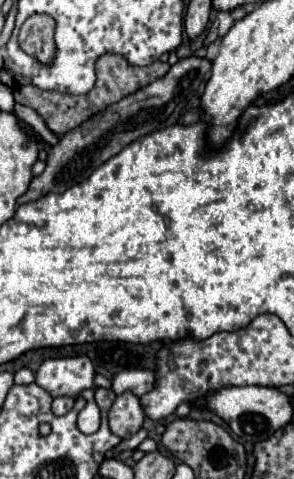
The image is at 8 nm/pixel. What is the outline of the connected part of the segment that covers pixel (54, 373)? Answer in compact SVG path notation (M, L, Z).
M89 356L51 358L37 370L37 384L45 388L53 398L79 396L83 390L93 388L95 368Z

